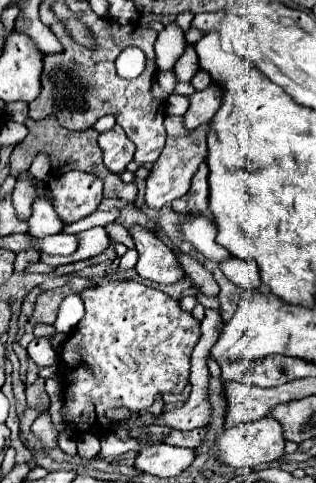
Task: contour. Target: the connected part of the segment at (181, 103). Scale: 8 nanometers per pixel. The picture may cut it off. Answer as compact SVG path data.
M171 95L171 99L167 99L167 115L183 115L187 111L187 97L179 97L179 95Z

